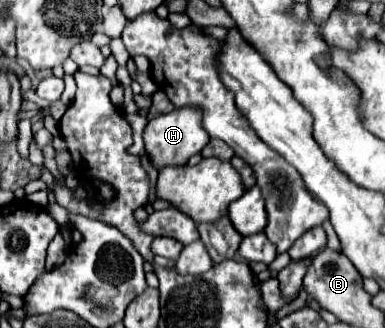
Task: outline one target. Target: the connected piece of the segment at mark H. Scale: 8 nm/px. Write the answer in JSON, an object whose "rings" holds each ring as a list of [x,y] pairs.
{"rings":[[[191,106],[175,108],[167,114],[159,114],[157,118],[151,118],[143,132],[145,138],[145,150],[151,156],[151,162],[159,168],[171,166],[171,164],[185,164],[191,156],[199,154],[203,146],[209,142],[209,134],[205,134],[205,128],[201,126],[201,110],[193,110]]]}

